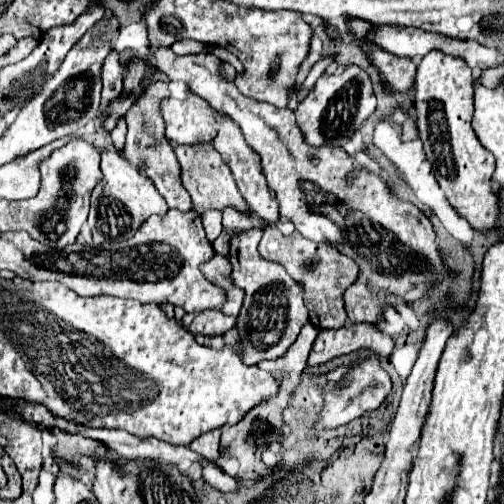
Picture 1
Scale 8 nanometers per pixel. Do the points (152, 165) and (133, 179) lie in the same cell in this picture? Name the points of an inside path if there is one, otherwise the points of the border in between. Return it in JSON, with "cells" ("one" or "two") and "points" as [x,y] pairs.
{"cells":"two","points":[[125,158],[131,165],[140,168],[154,183],[162,198],[166,200],[169,209]]}

